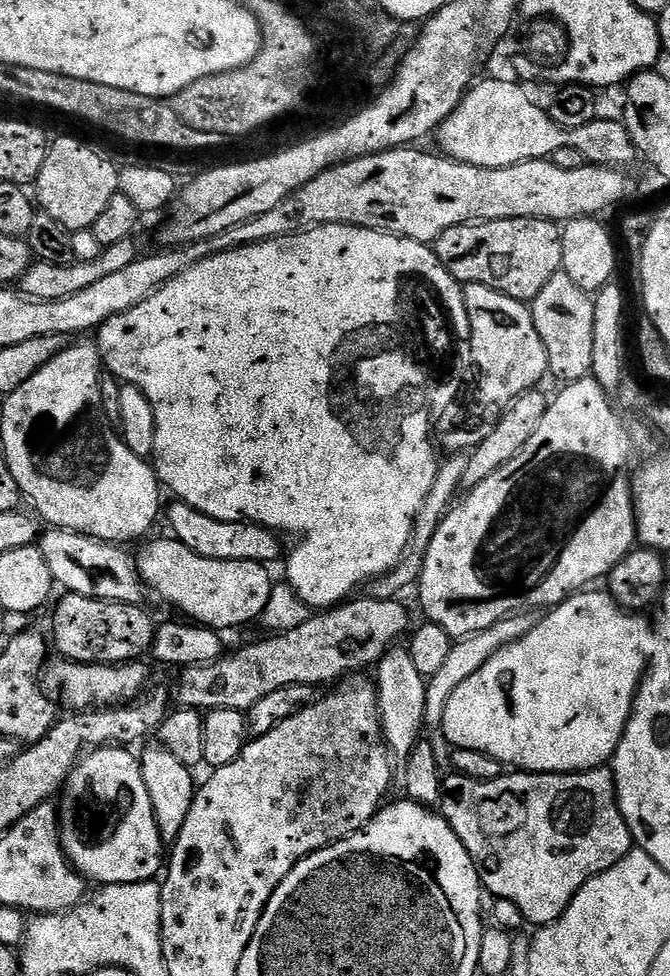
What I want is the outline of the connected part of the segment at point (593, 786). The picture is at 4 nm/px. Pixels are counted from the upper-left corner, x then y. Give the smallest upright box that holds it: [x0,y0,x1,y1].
[438,766,634,925]

